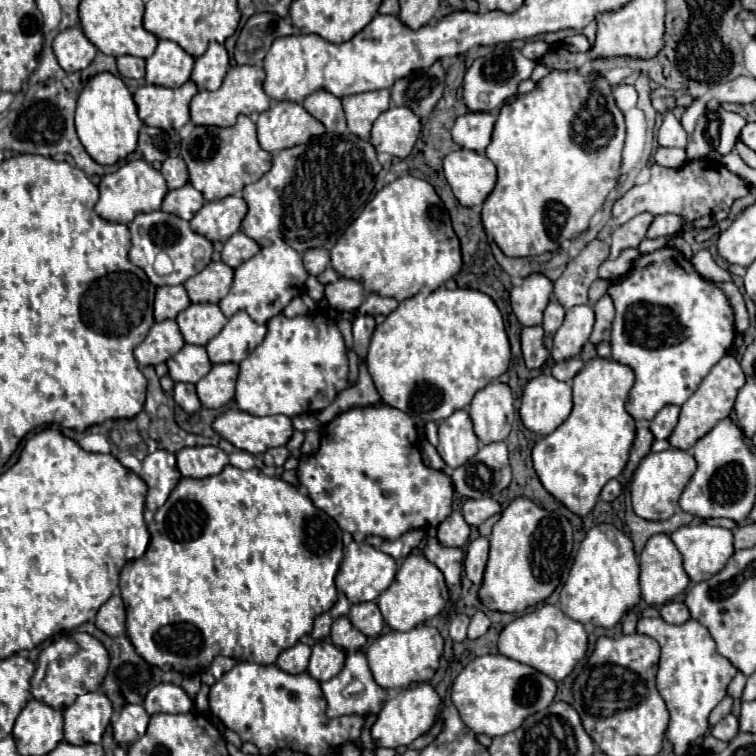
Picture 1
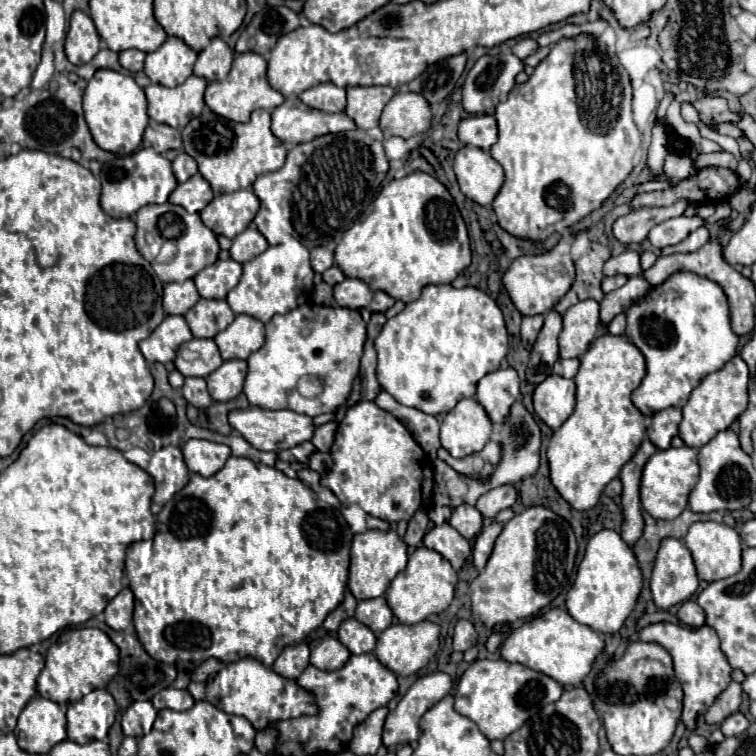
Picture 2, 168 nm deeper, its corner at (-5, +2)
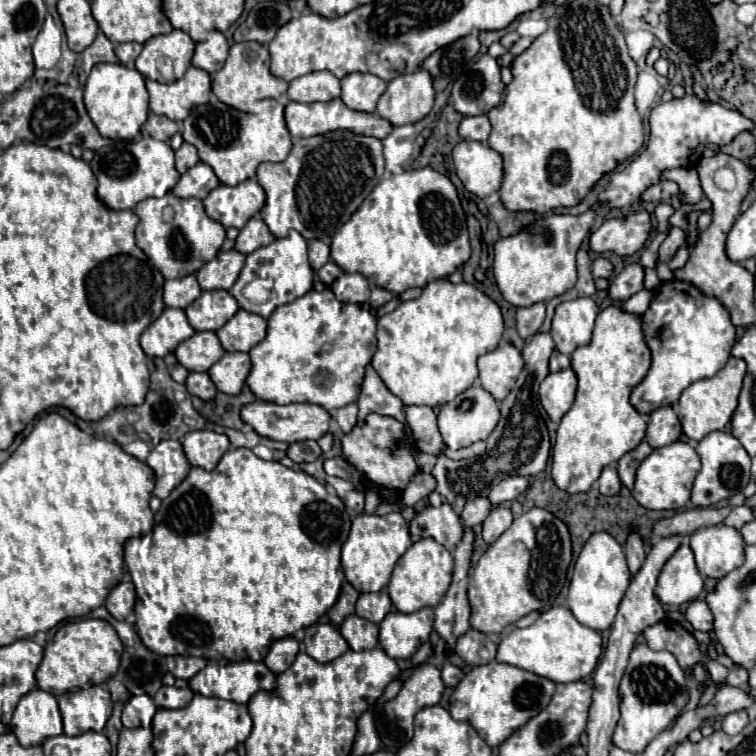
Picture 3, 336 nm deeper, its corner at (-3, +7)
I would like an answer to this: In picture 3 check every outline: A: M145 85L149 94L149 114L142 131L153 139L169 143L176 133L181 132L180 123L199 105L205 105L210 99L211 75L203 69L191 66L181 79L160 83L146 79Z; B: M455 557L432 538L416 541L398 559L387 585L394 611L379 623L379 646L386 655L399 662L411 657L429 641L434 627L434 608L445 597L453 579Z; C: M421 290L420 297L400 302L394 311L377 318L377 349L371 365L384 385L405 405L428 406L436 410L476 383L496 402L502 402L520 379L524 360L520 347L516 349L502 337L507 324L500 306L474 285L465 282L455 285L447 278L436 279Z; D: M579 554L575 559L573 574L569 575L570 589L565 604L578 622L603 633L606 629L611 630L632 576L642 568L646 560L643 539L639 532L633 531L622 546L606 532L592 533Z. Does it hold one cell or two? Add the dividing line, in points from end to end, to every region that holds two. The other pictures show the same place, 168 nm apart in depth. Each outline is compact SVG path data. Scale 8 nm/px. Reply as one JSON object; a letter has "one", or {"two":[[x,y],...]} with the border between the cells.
{"A":{"two":[[149,112],[163,114],[179,123]]},"B":{"two":[[433,608],[425,606],[409,613],[394,610]]},"C":{"two":[[504,340],[496,348],[482,354],[476,360],[478,370],[477,382]]},"D":{"two":[[623,546],[625,561],[632,574]]}}

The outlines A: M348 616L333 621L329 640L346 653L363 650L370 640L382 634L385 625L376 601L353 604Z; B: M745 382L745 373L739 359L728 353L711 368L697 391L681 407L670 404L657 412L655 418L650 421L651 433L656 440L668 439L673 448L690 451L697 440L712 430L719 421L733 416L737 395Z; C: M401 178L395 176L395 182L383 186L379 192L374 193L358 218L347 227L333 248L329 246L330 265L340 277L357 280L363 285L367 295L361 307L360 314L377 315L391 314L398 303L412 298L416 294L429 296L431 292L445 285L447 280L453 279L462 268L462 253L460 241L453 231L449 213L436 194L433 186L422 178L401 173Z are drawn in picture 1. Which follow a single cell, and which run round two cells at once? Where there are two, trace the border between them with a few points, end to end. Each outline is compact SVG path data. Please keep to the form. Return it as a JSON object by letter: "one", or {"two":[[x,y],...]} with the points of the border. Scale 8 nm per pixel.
{"A":{"two":[[348,616],[348,619],[369,641]]},"B":{"two":[[680,407],[677,422],[668,438]]},"C":{"two":[[367,294],[369,292],[378,293],[393,297],[398,302]]}}

